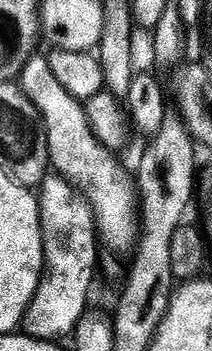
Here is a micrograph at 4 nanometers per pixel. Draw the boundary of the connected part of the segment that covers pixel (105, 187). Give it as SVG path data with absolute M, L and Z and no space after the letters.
M33 55L18 78L24 94L36 104L48 136L48 159L57 174L67 178L88 198L93 213L128 213L134 209L134 195L124 185L116 165L117 154L96 138L88 122L85 106L54 79L47 56Z

